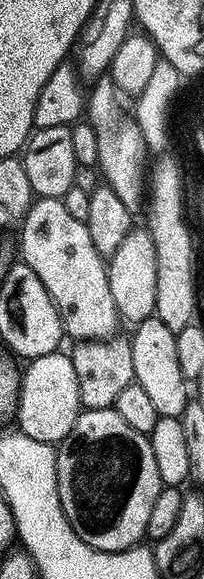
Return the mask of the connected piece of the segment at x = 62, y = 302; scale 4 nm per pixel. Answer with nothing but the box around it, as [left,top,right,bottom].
[19,197,118,339]

